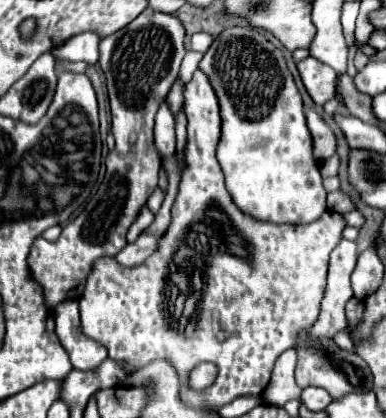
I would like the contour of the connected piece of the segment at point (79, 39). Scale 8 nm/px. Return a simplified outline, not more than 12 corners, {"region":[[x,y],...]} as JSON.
{"region":[[79,33],[65,45],[51,49],[59,59],[85,61],[99,59],[95,33]]}

